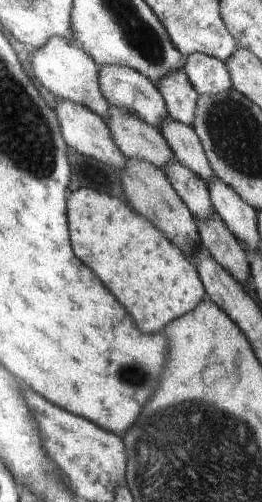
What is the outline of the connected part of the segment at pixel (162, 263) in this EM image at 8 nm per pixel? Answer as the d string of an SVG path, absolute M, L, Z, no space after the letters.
M80 187L76 192L70 194L70 238L74 238L74 254L78 254L78 258L82 258L82 262L86 262L86 266L90 266L90 270L94 270L94 274L98 274L98 278L102 278L102 282L106 282L106 286L110 286L110 290L114 290L114 298L118 298L118 302L122 302L122 306L126 306L126 310L130 310L130 314L134 314L134 322L138 322L138 326L142 326L142 330L146 332L162 331L170 321L176 320L194 310L200 304L200 300L204 298L203 282L198 278L198 273L194 276L194 266L188 262L186 254L176 244L170 242L168 238L145 215L138 214L126 202L122 202L117 197L113 197L108 193L101 193L96 188Z

